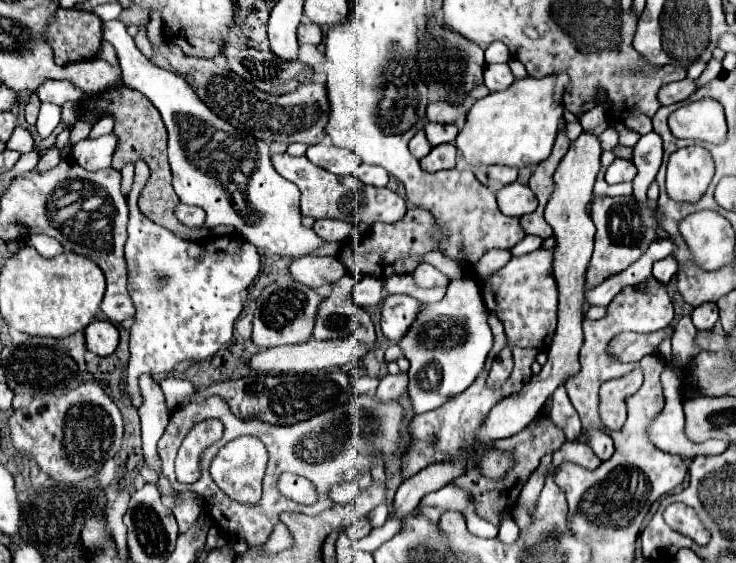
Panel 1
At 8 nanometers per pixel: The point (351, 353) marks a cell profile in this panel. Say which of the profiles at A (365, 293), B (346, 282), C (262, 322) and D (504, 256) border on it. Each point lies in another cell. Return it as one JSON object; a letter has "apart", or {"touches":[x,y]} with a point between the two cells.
{"A":"apart","B":{"touches":[344,337]},"C":{"touches":[286,344]},"D":"apart"}

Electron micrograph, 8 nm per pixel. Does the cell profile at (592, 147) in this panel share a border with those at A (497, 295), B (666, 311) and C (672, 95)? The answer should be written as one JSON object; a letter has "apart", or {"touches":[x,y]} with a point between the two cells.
{"A":{"touches":[558,299]},"B":{"touches":[578,353]},"C":"apart"}

